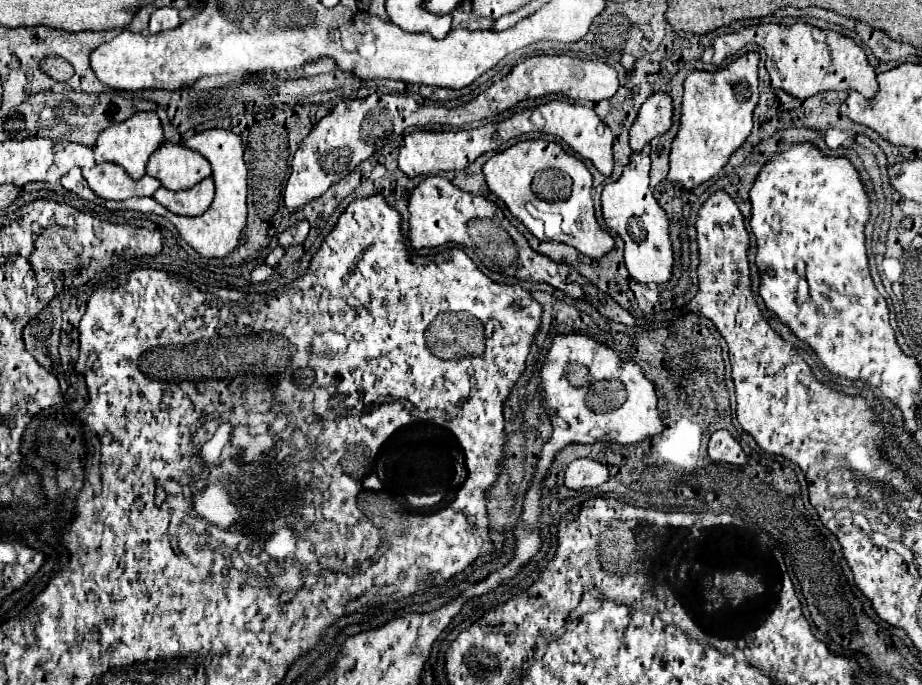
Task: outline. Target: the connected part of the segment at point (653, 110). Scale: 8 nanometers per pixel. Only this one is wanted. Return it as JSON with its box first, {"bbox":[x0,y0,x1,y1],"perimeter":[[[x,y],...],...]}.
{"bbox":[630,91,672,151],"perimeter":[[[654,91],[638,109],[638,117],[630,127],[630,147],[640,151],[648,141],[666,133],[672,125],[672,99],[668,93]]]}

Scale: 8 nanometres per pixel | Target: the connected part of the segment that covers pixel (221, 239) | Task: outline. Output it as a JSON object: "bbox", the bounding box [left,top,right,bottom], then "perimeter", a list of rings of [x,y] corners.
{"bbox":[98,129,246,257],"perimeter":[[[208,129],[196,137],[192,137],[190,141],[186,141],[184,145],[188,145],[190,149],[202,153],[210,165],[212,165],[212,179],[216,185],[216,195],[212,205],[208,207],[206,213],[186,219],[180,215],[170,213],[168,209],[160,207],[158,201],[154,201],[152,197],[134,197],[128,201],[98,201],[100,205],[104,205],[110,211],[120,211],[120,209],[132,209],[132,211],[140,211],[140,213],[154,213],[154,215],[162,215],[166,217],[180,233],[180,237],[202,257],[224,257],[230,251],[234,251],[234,247],[240,241],[240,233],[246,225],[246,165],[244,165],[244,145],[242,139],[232,133],[232,131],[224,131],[224,129]]]}

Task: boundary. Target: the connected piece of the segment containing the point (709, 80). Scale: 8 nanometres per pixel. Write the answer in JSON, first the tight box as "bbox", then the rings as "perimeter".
{"bbox":[668,51,758,189],"perimeter":[[[750,51],[724,69],[692,71],[684,79],[680,127],[670,149],[668,179],[694,189],[714,177],[728,157],[746,141],[752,129],[752,111],[758,103],[758,53]]]}

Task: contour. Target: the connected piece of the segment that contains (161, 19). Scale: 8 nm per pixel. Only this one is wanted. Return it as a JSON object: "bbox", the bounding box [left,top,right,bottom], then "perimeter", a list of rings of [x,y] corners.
{"bbox":[148,7,180,33],"perimeter":[[[162,7],[162,9],[154,9],[154,13],[150,15],[148,29],[150,29],[150,33],[162,33],[162,31],[176,29],[178,25],[180,25],[180,21],[178,21],[178,9]]]}

